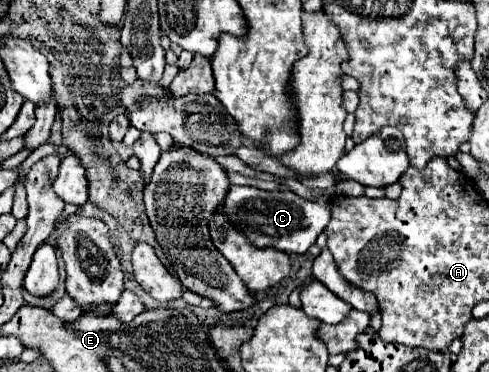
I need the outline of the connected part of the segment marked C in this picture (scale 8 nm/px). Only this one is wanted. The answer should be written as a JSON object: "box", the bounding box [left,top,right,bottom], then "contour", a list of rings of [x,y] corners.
{"box":[220,185,330,253],"contour":[[[232,185],[220,207],[220,213],[228,217],[228,221],[256,247],[274,247],[286,253],[306,253],[330,221],[330,203],[326,199],[306,201],[288,187],[268,193],[256,187]]]}

